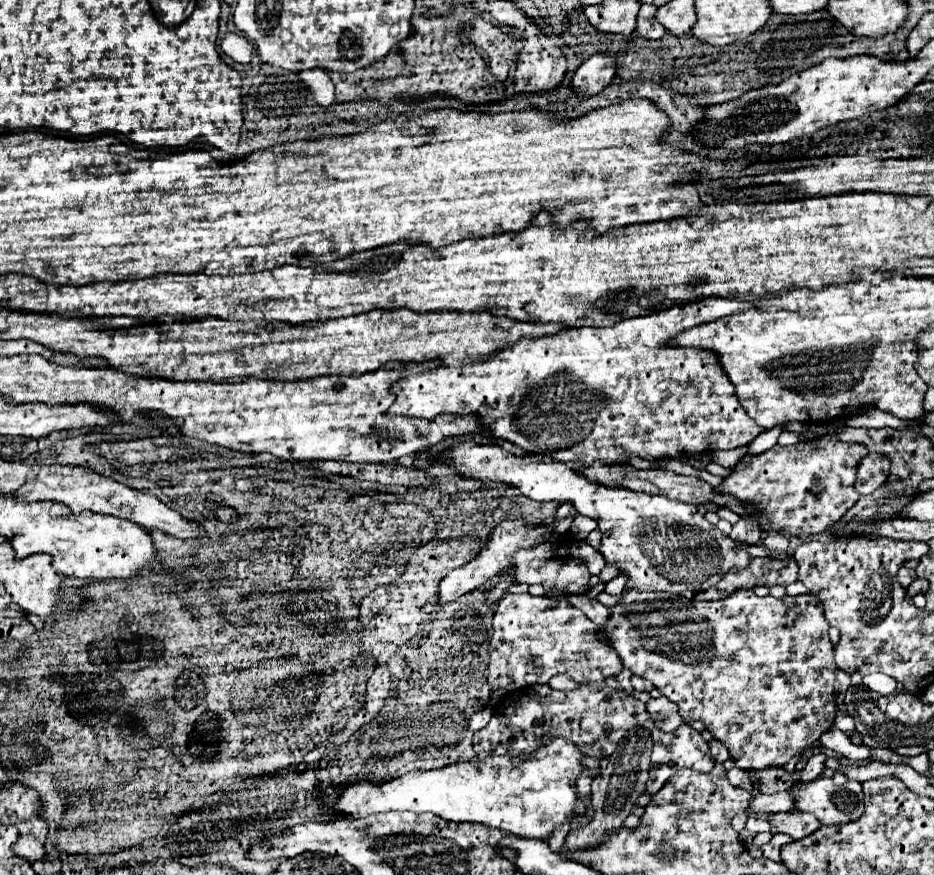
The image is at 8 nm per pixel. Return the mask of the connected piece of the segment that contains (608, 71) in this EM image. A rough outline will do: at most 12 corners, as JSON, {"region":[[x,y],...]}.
{"region":[[594,54],[574,72],[572,90],[596,96],[612,82],[614,58]]}

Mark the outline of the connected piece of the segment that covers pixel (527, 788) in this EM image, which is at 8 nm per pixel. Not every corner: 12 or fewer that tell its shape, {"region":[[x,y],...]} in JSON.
{"region":[[556,738],[384,784],[336,814],[432,812],[548,840],[576,804],[584,754]]}

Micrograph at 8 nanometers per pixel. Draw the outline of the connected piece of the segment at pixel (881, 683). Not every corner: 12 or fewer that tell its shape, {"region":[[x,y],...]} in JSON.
{"region":[[868,674],[862,684],[880,694],[892,694],[896,680],[886,674]]}

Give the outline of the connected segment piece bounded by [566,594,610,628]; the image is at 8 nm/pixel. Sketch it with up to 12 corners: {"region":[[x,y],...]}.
{"region":[[586,594],[566,596],[594,624],[604,628],[610,610]]}

